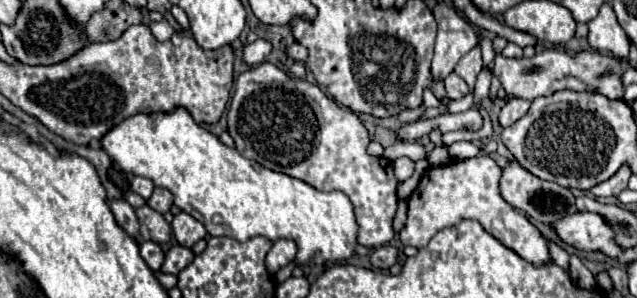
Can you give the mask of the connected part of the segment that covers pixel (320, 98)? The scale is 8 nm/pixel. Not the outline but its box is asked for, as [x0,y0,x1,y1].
[228,62,398,250]

